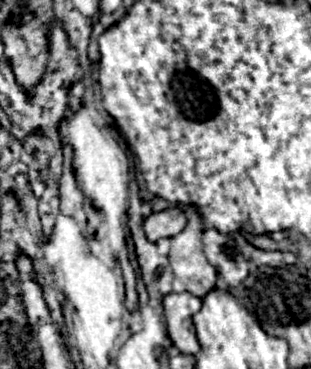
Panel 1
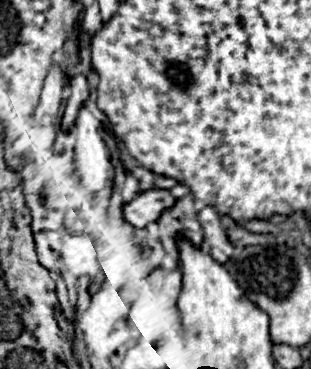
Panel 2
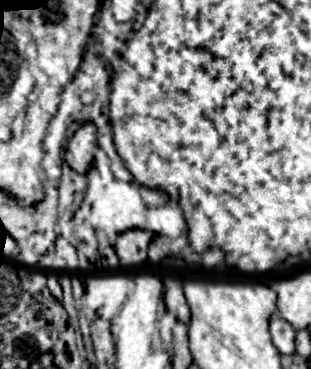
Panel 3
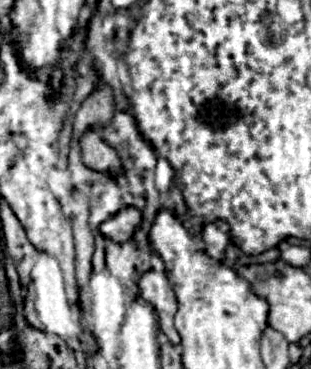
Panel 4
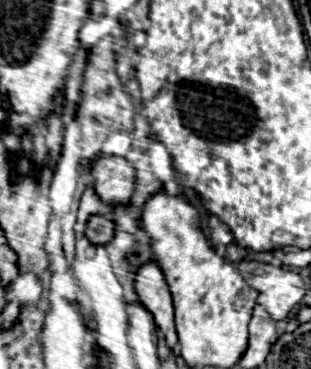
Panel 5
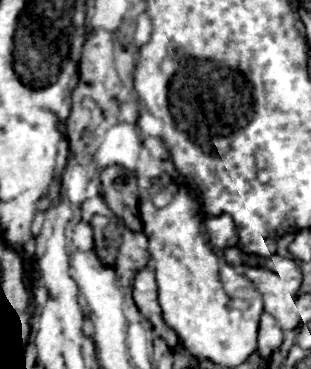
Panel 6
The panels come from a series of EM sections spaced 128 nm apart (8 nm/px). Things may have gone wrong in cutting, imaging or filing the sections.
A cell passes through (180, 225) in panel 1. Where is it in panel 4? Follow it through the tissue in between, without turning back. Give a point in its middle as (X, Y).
(120, 229)

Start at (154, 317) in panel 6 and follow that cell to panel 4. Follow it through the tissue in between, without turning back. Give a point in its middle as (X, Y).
(155, 288)

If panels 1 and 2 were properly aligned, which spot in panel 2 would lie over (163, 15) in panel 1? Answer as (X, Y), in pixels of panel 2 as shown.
(156, 0)

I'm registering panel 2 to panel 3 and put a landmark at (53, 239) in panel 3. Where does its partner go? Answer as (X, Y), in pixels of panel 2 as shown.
(57, 237)

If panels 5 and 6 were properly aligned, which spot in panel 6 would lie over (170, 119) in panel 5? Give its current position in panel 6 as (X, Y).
(172, 126)

